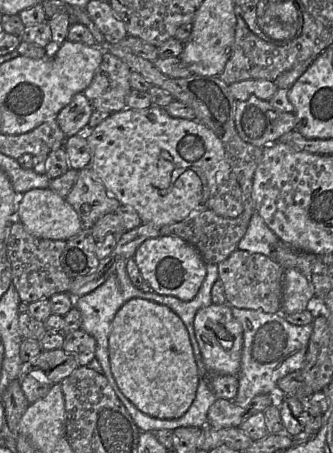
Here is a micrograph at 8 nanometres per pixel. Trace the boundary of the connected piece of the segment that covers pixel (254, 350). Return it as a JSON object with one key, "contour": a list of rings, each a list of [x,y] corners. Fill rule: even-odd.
{"contour":[[[231,308],[233,317],[243,330],[240,369],[236,375],[238,390],[234,401],[249,402],[256,396],[272,393],[275,388],[279,401],[283,401],[286,395],[277,388],[277,382],[287,374],[303,368],[313,331],[312,324],[293,325],[285,320],[283,312],[265,313],[259,310]]]}

